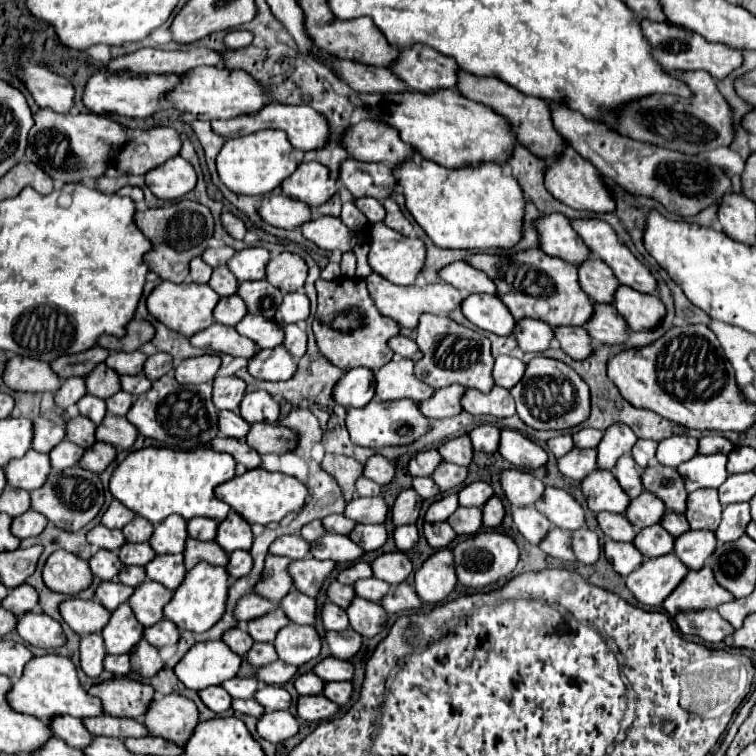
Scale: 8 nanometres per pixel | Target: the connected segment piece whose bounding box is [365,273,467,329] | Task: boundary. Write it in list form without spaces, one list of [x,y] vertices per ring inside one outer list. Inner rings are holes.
[[[371,273],[365,279],[369,293],[373,295],[373,301],[377,303],[379,311],[391,319],[395,319],[401,327],[415,329],[419,323],[419,315],[423,313],[433,313],[433,315],[449,315],[453,309],[461,305],[461,301],[467,297],[463,291],[447,285],[447,283],[437,283],[437,285],[413,285],[413,287],[401,287],[393,285],[387,279],[383,279],[379,273]]]

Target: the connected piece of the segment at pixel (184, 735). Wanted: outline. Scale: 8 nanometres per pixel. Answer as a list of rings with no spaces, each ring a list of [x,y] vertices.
[[[171,693],[153,699],[143,723],[149,727],[151,735],[169,739],[183,747],[199,723],[199,711],[191,699]]]

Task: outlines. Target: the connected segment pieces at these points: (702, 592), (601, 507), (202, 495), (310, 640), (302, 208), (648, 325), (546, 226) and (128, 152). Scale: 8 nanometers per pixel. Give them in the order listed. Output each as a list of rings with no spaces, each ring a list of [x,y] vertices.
[[[703,567],[701,571],[689,571],[689,579],[665,599],[663,609],[673,617],[681,611],[693,609],[717,609],[721,603],[733,601],[735,597],[717,585],[711,567]]]
[[[605,469],[597,471],[597,475],[589,475],[589,479],[581,483],[581,489],[593,513],[601,513],[601,511],[625,513],[631,503],[625,491],[621,491],[621,485],[613,477],[613,473]]]
[[[145,447],[127,455],[111,477],[111,493],[133,513],[159,525],[169,515],[177,513],[183,519],[211,517],[223,521],[231,511],[229,505],[217,501],[215,487],[235,477],[235,459],[229,453],[215,449],[177,451],[167,447]]]
[[[289,623],[289,627],[283,627],[277,633],[277,639],[273,645],[275,645],[281,661],[301,667],[319,657],[321,635],[317,633],[315,627]]]
[[[271,195],[263,199],[263,205],[259,209],[259,215],[281,229],[297,229],[311,221],[313,213],[311,207],[303,201],[285,197],[285,195]]]
[[[621,285],[615,295],[615,307],[625,315],[633,331],[651,331],[665,317],[665,305],[657,295],[645,295]]]
[[[561,213],[543,215],[537,221],[537,229],[541,235],[541,249],[547,255],[559,257],[573,265],[581,265],[589,259],[591,255],[589,247],[583,243],[579,233],[571,227],[571,221],[565,215]]]
[[[153,127],[149,131],[135,131],[131,141],[119,153],[117,169],[133,175],[145,175],[161,167],[167,159],[181,151],[181,137],[171,127]]]

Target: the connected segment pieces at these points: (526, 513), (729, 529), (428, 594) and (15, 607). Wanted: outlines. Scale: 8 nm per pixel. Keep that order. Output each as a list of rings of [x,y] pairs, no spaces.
[[[535,507],[513,509],[513,521],[515,521],[519,533],[533,545],[539,545],[551,529],[551,523]]]
[[[733,503],[723,509],[723,519],[715,535],[723,543],[737,541],[741,535],[745,535],[745,527],[749,525],[749,521],[751,521],[749,503],[737,503],[737,505]]]
[[[441,549],[431,555],[421,569],[415,573],[415,591],[423,603],[437,605],[447,599],[447,595],[455,589],[457,575],[453,553],[449,549]]]
[[[23,583],[21,587],[15,587],[15,589],[7,595],[5,603],[1,603],[1,607],[5,607],[7,611],[11,611],[13,615],[25,615],[25,613],[33,611],[37,605],[39,605],[39,595],[37,595],[37,591],[35,591],[31,585],[27,585],[27,583]]]

